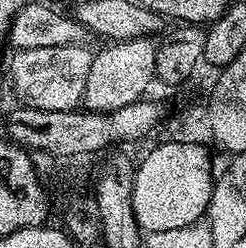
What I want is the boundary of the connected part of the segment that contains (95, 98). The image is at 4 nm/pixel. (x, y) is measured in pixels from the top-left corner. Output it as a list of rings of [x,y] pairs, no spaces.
[[[137,37],[128,41],[112,41],[104,44],[100,53],[91,59],[89,79],[85,79],[82,104],[92,113],[112,113],[129,103],[144,100],[151,81],[156,80],[156,42],[150,37]]]

